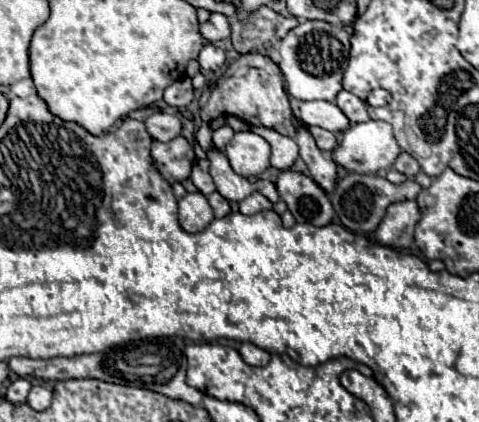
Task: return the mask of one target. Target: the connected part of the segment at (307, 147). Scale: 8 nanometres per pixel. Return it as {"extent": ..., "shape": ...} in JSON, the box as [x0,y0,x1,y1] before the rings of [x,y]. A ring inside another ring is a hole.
{"extent":[294,114,336,192],"shape":[[[294,114],[294,126],[296,126],[296,144],[300,148],[300,158],[310,168],[312,178],[326,192],[330,192],[334,188],[334,184],[336,184],[336,164],[334,164],[334,160],[330,160],[328,156],[324,156],[318,150],[312,134],[308,132],[308,124],[304,124],[302,120],[298,120],[296,114]]]}

